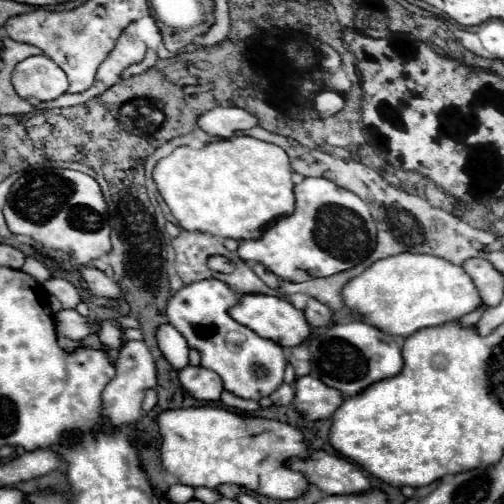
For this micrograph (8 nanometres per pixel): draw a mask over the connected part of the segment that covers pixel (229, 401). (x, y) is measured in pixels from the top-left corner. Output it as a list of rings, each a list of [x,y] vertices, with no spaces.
[[[227,390],[221,394],[221,402],[227,408],[235,410],[235,412],[253,412],[253,410],[259,410],[259,404],[255,400],[243,400],[243,398],[227,392]]]

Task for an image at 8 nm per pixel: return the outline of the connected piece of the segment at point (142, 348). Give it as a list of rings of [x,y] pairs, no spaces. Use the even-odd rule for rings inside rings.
[[[127,340],[121,346],[119,356],[115,360],[115,372],[117,372],[115,378],[105,386],[105,390],[101,394],[101,416],[103,416],[103,420],[107,420],[105,426],[109,424],[111,428],[123,428],[141,418],[141,402],[145,396],[145,390],[155,388],[155,384],[157,384],[155,362],[153,362],[153,356],[151,356],[149,348],[145,346],[145,342]]]

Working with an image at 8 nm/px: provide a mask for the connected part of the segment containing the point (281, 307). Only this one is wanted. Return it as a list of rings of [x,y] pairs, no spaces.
[[[243,294],[239,298],[239,302],[235,306],[229,308],[229,316],[251,328],[255,334],[259,334],[261,338],[273,340],[275,344],[283,346],[283,348],[291,348],[291,346],[299,346],[309,334],[311,334],[311,326],[307,324],[305,316],[301,310],[295,310],[295,306],[291,302],[287,302],[285,298],[279,296],[267,296],[267,294]]]

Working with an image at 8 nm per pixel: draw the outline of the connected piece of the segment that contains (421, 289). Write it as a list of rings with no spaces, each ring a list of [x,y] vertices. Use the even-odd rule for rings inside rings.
[[[397,254],[383,260],[377,260],[373,266],[369,266],[361,276],[353,278],[343,288],[343,300],[345,306],[361,312],[373,326],[377,326],[383,332],[389,332],[393,336],[409,336],[421,328],[439,326],[447,322],[457,322],[461,316],[477,310],[483,306],[483,300],[479,296],[479,290],[475,288],[471,276],[463,270],[463,266],[455,266],[443,258],[429,256],[429,254]]]

